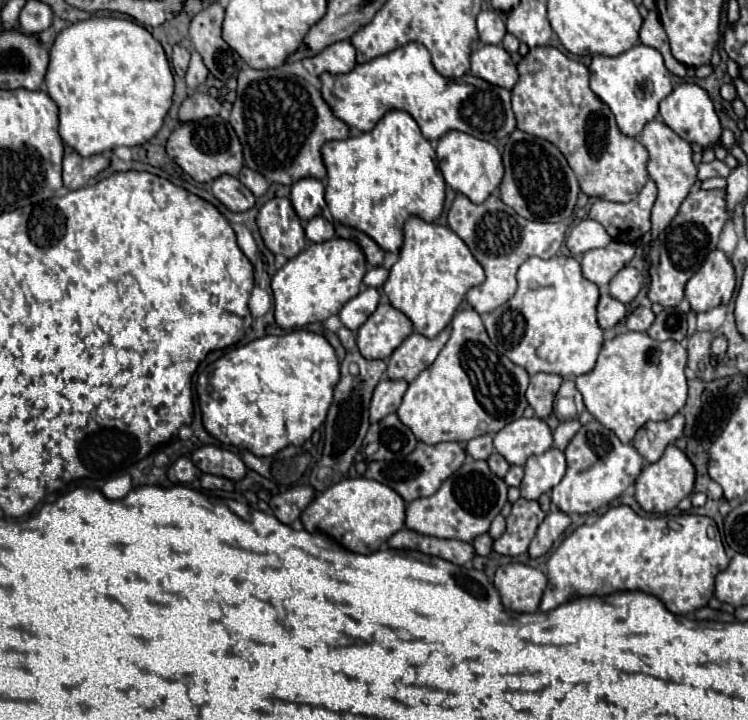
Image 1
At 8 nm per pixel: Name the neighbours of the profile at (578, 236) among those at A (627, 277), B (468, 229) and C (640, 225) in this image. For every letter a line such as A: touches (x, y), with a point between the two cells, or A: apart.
A: apart
B: touches (565, 236)
C: touches (602, 225)

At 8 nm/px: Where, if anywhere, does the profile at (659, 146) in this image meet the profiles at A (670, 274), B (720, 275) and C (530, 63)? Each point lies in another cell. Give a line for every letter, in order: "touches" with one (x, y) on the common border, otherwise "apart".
A: touches (675, 213)
B: apart
C: touches (647, 156)

